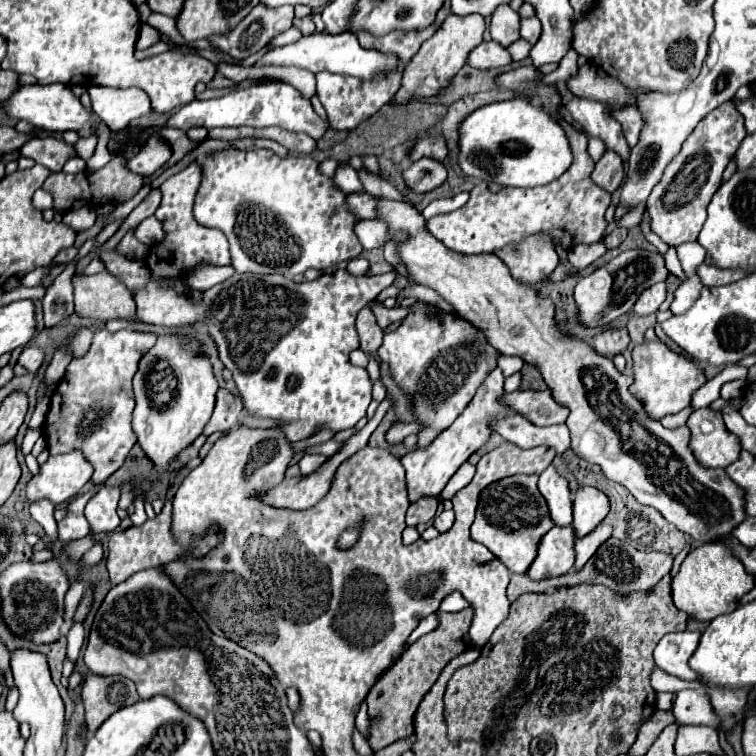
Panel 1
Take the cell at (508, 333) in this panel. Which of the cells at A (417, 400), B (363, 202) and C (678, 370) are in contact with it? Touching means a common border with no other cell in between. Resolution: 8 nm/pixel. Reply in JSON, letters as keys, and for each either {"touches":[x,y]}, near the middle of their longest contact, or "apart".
{"A":{"touches":[480,331]},"B":{"touches":[377,209]},"C":{"touches":[640,400]}}

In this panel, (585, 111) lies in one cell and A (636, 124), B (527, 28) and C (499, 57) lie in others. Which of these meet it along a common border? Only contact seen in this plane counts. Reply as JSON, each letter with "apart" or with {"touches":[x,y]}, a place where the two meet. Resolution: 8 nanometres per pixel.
{"A":{"touches":[621,128]},"B":"apart","C":"apart"}

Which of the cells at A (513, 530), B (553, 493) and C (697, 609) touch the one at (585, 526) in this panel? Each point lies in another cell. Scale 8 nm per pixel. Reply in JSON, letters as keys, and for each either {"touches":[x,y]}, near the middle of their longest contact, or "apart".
{"A":"apart","B":{"touches":[572,510]},"C":"apart"}

